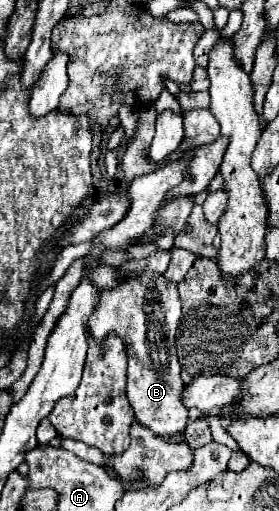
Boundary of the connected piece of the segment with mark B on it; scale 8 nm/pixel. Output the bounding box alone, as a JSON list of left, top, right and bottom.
[91,276,189,438]

